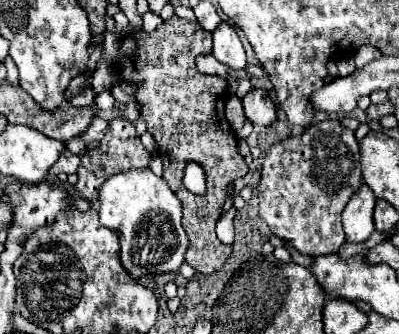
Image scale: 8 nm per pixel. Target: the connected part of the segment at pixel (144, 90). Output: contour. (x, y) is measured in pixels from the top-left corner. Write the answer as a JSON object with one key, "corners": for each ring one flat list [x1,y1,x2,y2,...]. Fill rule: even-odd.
{"corners":[[172,17,156,27,152,33,136,31,122,39,112,67,116,73,138,85,136,99,140,113,148,123,148,131,158,143,164,159,164,181,170,183,184,207,182,225,186,229,190,247,186,249,186,263,204,274,218,271,232,253,232,245,224,245,216,237,216,221,226,201,228,183,244,177,248,167,238,153,236,135,224,117,224,101,228,83,222,77,204,75,196,69,196,55,212,53,212,33,204,31,198,23],[188,163,198,163,206,173,206,193,190,193,182,179],[200,255,200,259,198,259]]}

